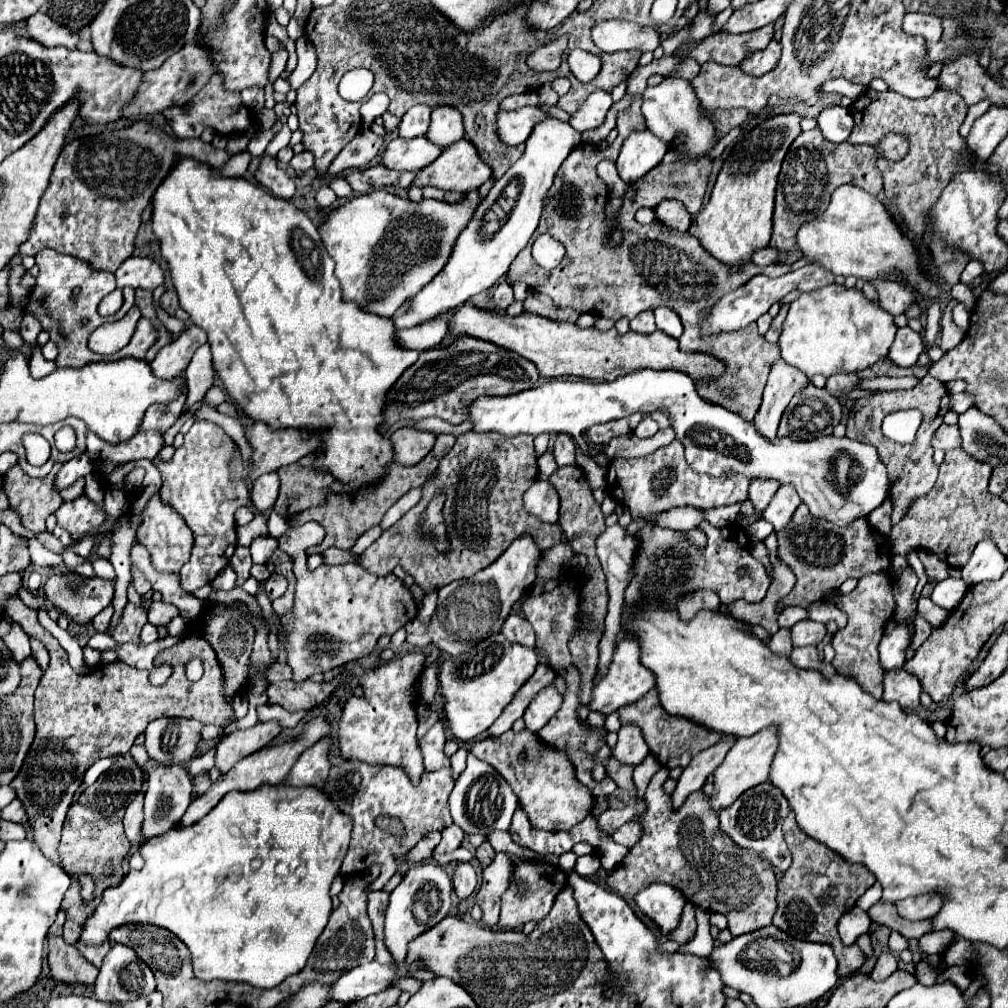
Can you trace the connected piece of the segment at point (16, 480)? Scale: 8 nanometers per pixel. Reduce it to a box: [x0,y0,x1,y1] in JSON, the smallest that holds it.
[5,463,63,533]

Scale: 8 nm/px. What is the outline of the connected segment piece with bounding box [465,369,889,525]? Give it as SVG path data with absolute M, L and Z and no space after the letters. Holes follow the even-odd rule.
M641 369L641 371L633 371L629 375L617 377L615 381L609 383L585 383L585 381L547 381L545 385L515 393L515 395L505 395L505 397L481 397L477 401L473 401L465 413L467 419L473 423L473 431L475 433L501 433L505 437L513 437L513 435L521 435L521 433L529 433L529 435L541 435L541 433L569 433L577 440L583 453L589 456L588 444L583 440L581 433L597 423L607 423L613 419L621 419L621 417L629 417L633 413L653 413L653 411L663 411L669 421L671 427L675 429L677 439L683 443L685 447L685 459L689 463L689 467L693 467L693 471L703 473L703 475L711 475L711 477L721 477L721 475L745 475L747 479L775 479L779 481L779 485L793 485L801 497L801 501L809 507L813 517L821 517L827 519L835 525L849 525L859 517L867 517L875 507L879 507L887 495L889 495L889 479L887 479L887 471L885 465L881 463L877 449L869 447L861 441L851 441L847 437L837 439L833 435L819 437L819 439L811 439L811 441L797 441L797 439L789 439L789 437L775 437L775 439L765 439L753 421L741 419L741 415L727 411L725 407L719 405L719 411L713 403L701 399L701 395L695 389L695 383L689 375L679 373L679 371L653 371L653 369ZM839 453L847 453L853 463L855 463L855 475L853 475L853 485L847 491L847 495L841 495L841 491L837 489L837 483L831 483L829 479L829 471L831 465L835 463L835 457Z

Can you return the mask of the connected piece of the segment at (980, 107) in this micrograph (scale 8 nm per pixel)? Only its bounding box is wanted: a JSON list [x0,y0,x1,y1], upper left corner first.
[959,101,991,137]

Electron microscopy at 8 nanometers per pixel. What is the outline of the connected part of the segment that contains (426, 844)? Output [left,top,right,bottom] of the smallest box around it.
[403,831,441,863]

